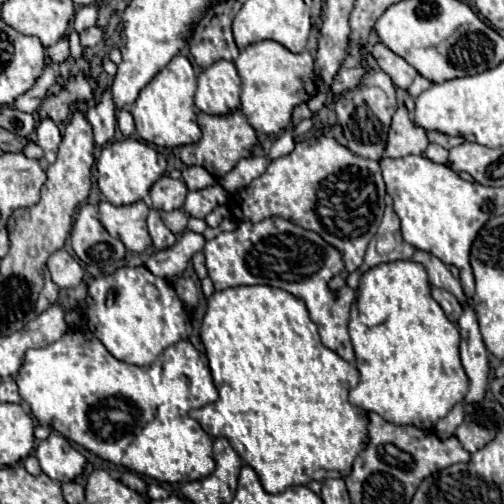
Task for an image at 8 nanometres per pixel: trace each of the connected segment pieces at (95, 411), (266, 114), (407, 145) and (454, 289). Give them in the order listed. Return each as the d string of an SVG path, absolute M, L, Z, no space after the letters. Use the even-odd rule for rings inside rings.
M66 332L58 342L50 346L26 352L16 376L16 384L20 398L30 406L40 424L46 422L56 432L60 432L68 440L74 440L78 446L100 456L102 460L170 484L202 480L204 476L212 474L212 438L200 428L190 412L202 408L204 404L216 402L218 390L214 386L206 356L198 352L190 344L190 340L180 340L168 346L152 364L150 372L150 366L134 366L116 360L106 350L106 346L90 332Z
M314 26L310 44L300 54L292 54L288 48L284 48L274 40L262 40L250 44L240 52L236 60L236 68L242 80L242 112L248 116L248 122L256 132L268 136L282 132L292 120L292 110L302 102L308 102L310 96L318 92L316 74L314 74L316 40L318 40L318 28ZM310 64L312 64L312 82L310 82Z
M400 106L392 118L388 144L384 158L400 158L408 154L424 154L428 146L426 130L416 126L406 110L406 106Z
M418 250L412 260L420 262L420 264L428 270L428 278L430 278L430 284L432 284L432 286L444 288L444 290L452 292L452 294L458 298L460 304L466 304L466 302L468 302L468 298L466 298L466 294L464 294L464 290L462 290L460 280L450 274L448 266L446 266L442 260L438 260L436 256L432 256L432 254L428 254L428 252L422 252L422 250Z

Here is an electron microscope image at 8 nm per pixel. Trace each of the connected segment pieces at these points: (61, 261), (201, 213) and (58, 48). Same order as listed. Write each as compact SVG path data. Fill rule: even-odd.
M58 250L48 258L48 270L52 274L52 280L60 288L74 288L82 282L84 270L78 264L74 256L70 256L66 250Z
M216 182L204 190L196 190L196 192L188 192L184 210L194 216L194 218L206 218L216 206L222 206L228 202L228 192Z
M60 40L56 46L48 48L48 56L50 56L52 62L62 62L62 60L68 58L68 54L70 54L70 50L68 50L66 40Z

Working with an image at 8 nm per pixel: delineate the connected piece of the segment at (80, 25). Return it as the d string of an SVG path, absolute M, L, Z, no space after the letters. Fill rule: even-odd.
M94 4L82 6L80 12L78 12L76 18L74 18L74 30L76 30L76 32L82 32L82 30L94 26L94 24L96 24L96 16L98 16L98 10L96 10Z

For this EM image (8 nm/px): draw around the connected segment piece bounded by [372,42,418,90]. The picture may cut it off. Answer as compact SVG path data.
M376 44L372 50L372 56L376 58L378 66L392 78L392 82L400 88L408 88L412 84L412 80L418 76L416 68L410 66L404 58L396 56L392 50L388 50L384 44Z

